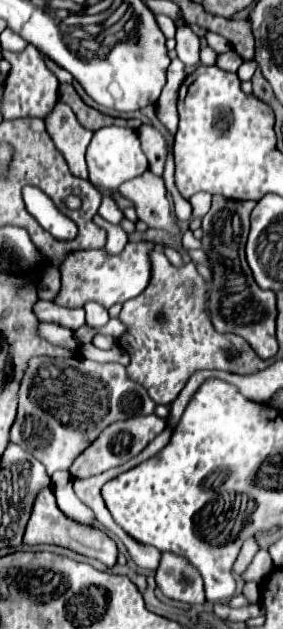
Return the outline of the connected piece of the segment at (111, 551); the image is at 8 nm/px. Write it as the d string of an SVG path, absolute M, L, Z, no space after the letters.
M43 488L35 500L33 506L33 514L29 518L27 530L25 530L25 544L55 544L55 546L63 546L69 548L73 552L79 552L83 556L95 558L99 562L103 562L105 566L113 568L117 562L117 544L97 526L79 526L79 522L71 522L61 510L59 510L55 494L51 488Z

